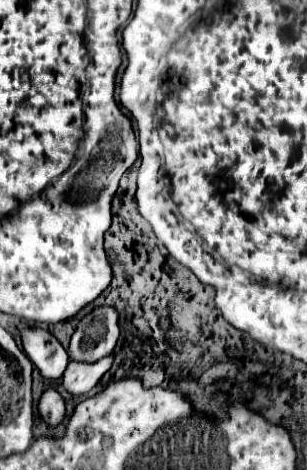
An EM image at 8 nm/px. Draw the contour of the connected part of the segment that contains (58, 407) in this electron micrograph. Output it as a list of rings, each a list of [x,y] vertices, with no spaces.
[[[46,389],[38,401],[38,413],[48,425],[58,425],[64,417],[64,399],[56,389]]]

